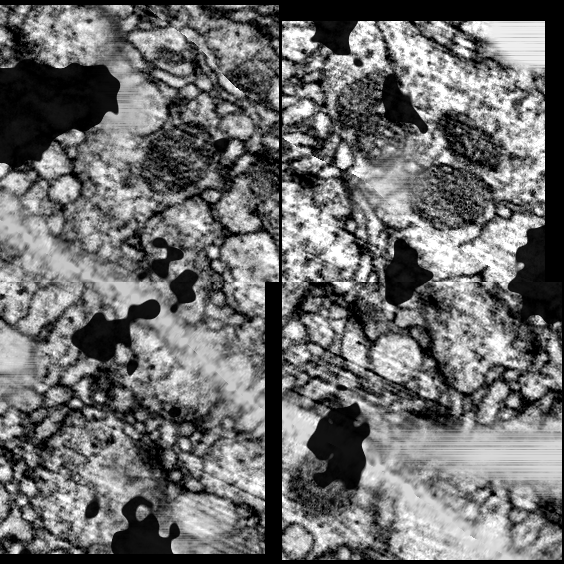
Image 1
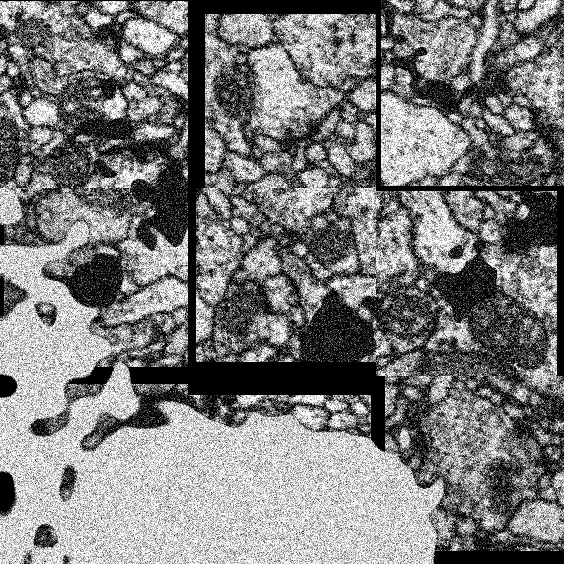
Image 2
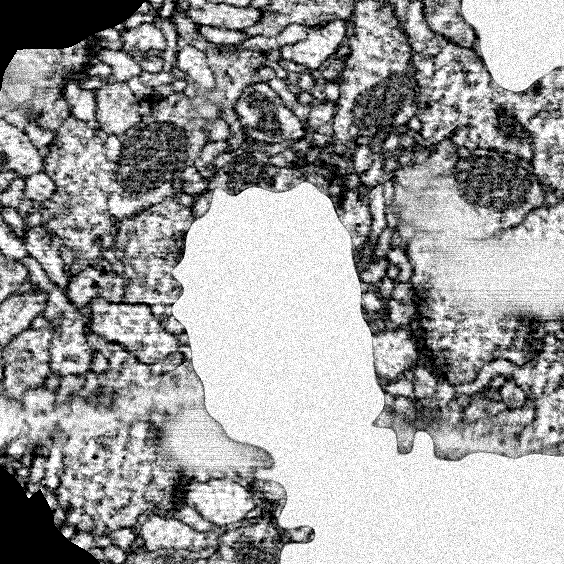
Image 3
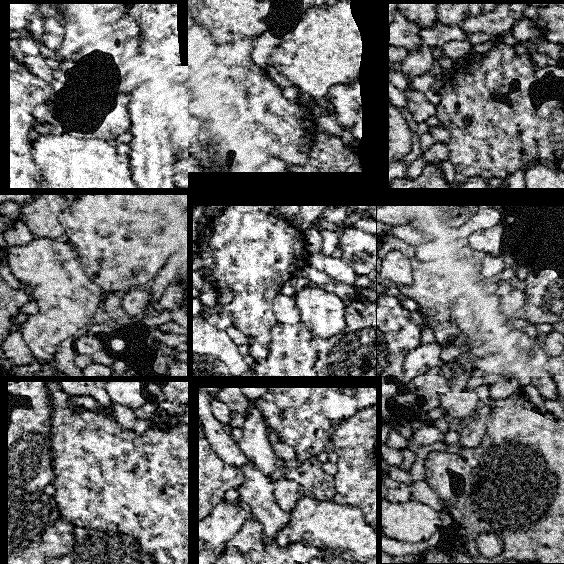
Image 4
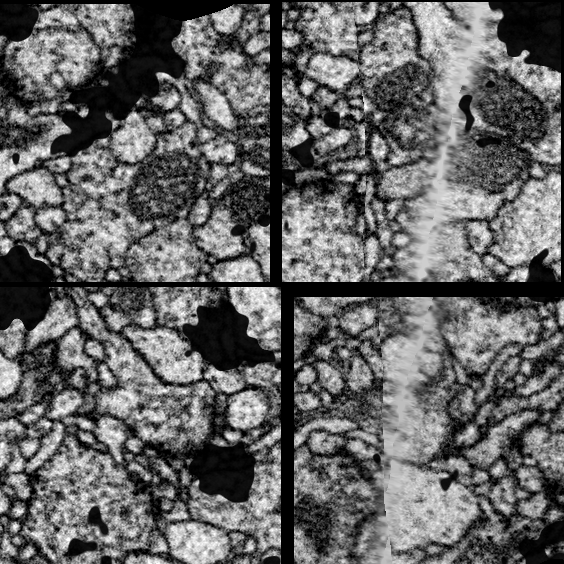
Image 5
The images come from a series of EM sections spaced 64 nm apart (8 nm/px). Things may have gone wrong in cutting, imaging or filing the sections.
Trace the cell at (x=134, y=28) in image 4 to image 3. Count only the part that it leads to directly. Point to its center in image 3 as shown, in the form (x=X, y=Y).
(x=513, y=396)

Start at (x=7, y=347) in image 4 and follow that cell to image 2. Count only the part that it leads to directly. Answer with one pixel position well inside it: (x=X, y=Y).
(x=245, y=171)

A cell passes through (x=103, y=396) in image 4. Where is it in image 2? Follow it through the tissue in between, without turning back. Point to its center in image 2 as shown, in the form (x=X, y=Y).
(x=468, y=210)

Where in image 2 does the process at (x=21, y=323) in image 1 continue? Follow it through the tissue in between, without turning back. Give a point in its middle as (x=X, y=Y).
(x=263, y=261)

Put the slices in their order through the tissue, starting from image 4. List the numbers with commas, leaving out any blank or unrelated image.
4, 3, 1, 5, 2

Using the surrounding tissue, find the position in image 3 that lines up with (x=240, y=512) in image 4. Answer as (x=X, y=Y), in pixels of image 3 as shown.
(x=25, y=314)

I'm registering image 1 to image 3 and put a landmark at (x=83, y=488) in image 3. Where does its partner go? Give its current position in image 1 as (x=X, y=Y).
(x=64, y=503)

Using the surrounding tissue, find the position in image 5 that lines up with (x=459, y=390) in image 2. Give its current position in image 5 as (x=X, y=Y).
(x=72, y=440)

